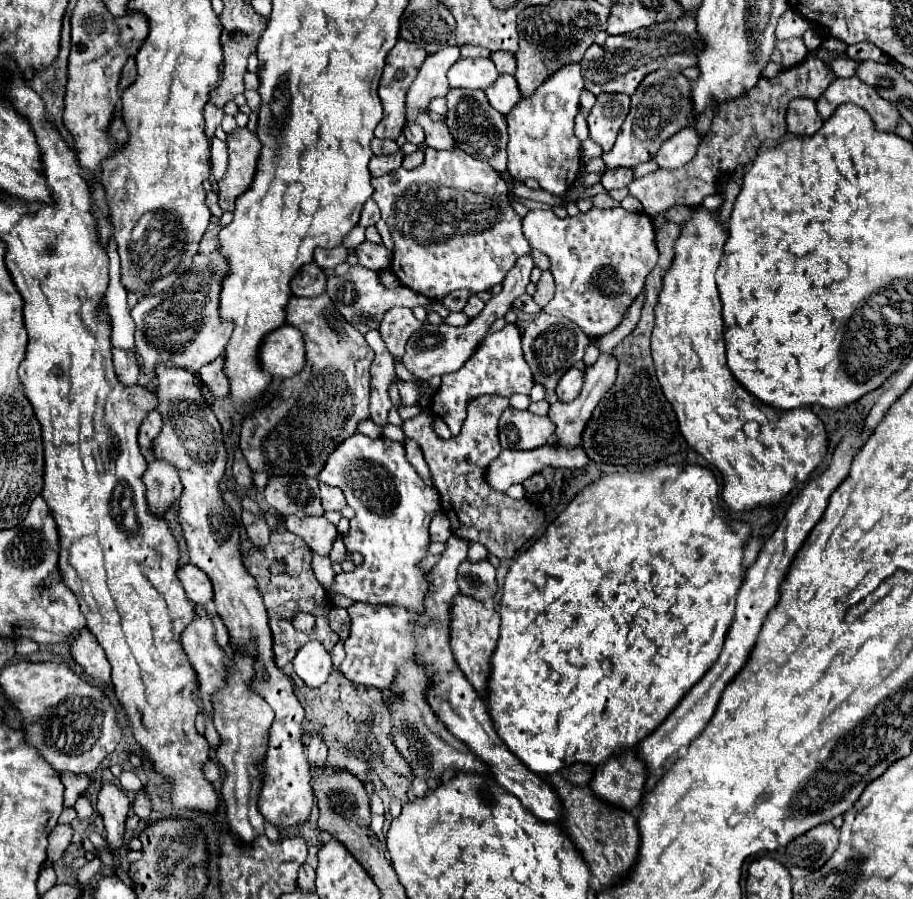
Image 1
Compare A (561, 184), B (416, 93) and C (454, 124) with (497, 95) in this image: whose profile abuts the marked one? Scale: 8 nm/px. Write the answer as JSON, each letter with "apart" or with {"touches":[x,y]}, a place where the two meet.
{"A":{"touches":[512,107]},"B":"apart","C":{"touches":[490,105]}}

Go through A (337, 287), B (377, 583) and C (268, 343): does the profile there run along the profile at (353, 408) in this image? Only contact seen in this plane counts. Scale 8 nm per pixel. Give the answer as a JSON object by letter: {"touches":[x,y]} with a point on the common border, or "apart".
{"A":{"touches":[342,315]},"B":{"touches":[332,451]},"C":{"touches":[304,350]}}

